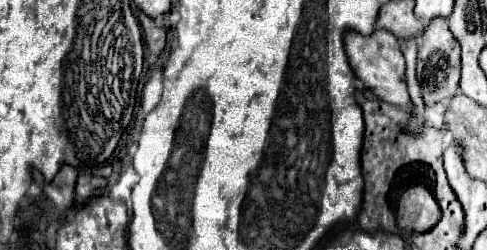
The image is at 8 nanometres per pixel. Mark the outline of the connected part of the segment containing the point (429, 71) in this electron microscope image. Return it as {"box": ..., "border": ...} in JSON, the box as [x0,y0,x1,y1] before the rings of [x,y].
{"box":[417,17,461,105],"border":[[[437,17],[427,25],[417,55],[417,81],[421,85],[425,105],[435,105],[449,97],[455,97],[455,93],[459,91],[459,77],[461,77],[459,73],[461,73],[461,49],[447,27],[447,21]]]}

